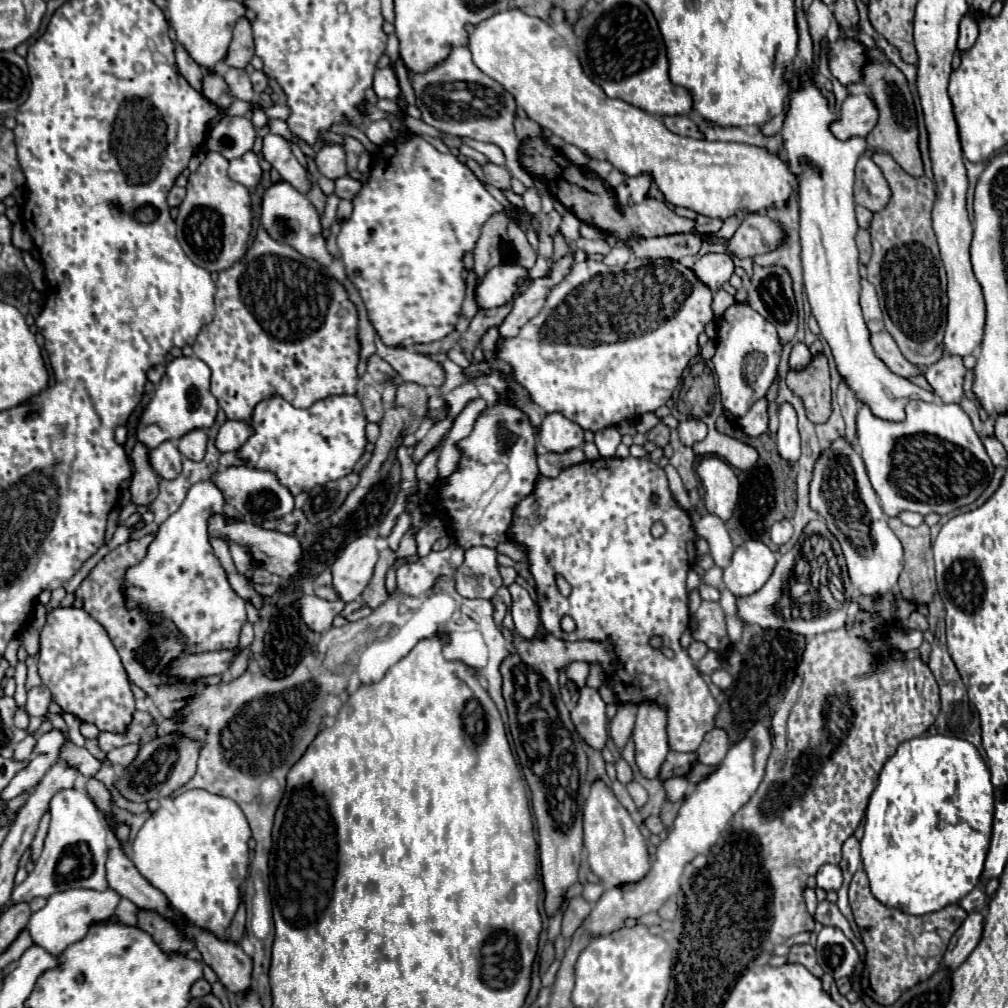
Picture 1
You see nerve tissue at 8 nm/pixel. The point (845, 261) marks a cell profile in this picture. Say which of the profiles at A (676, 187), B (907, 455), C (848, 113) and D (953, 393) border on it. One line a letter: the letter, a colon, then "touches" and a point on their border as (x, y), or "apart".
A: touches (793, 175)
B: touches (904, 409)
C: touches (838, 137)
D: touches (934, 394)

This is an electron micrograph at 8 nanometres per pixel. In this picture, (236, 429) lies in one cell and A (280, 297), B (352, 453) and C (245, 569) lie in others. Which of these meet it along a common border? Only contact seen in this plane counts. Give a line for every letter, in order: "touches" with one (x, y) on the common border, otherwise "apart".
A: touches (239, 419)
B: touches (246, 439)
C: apart

